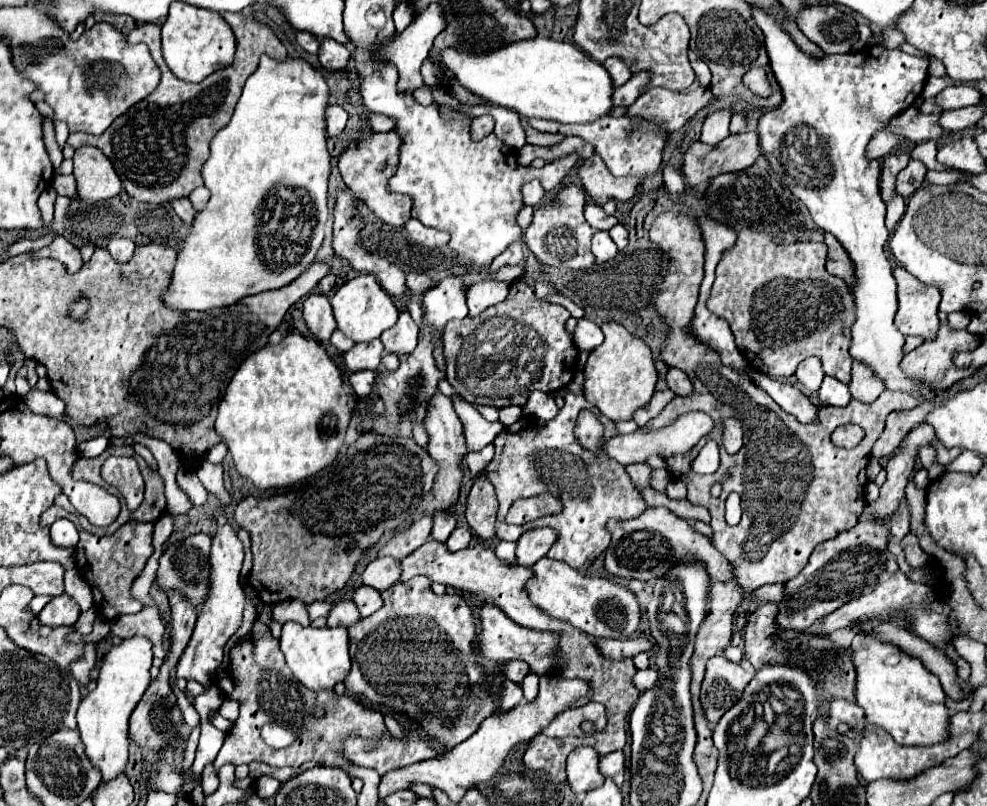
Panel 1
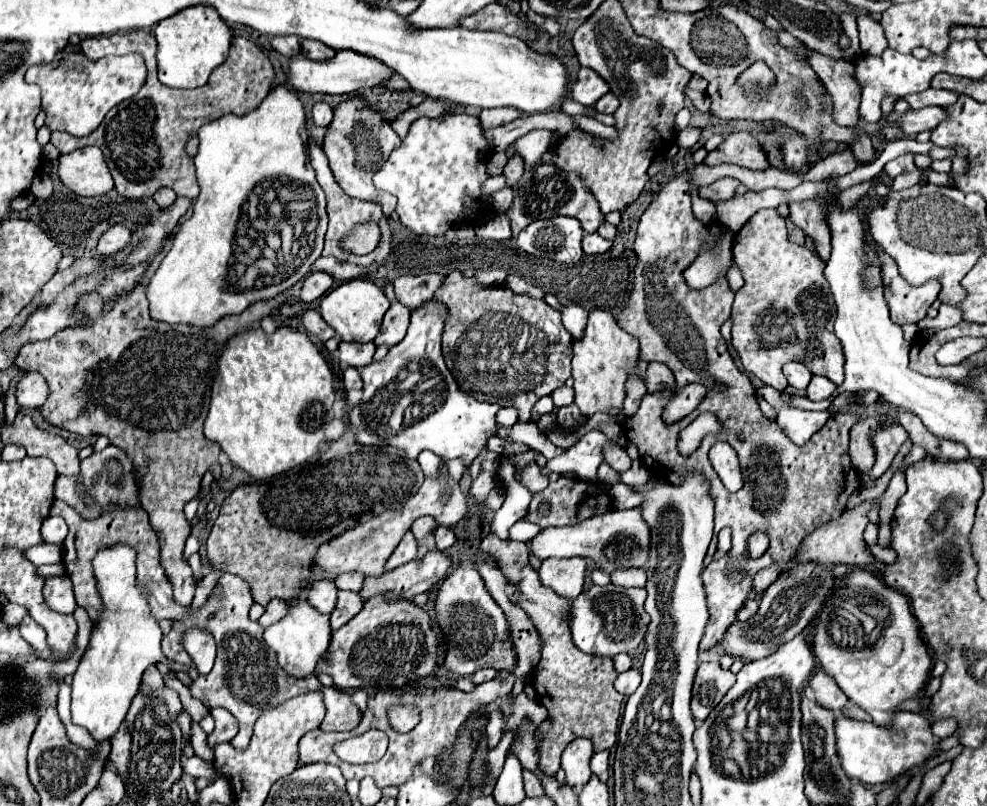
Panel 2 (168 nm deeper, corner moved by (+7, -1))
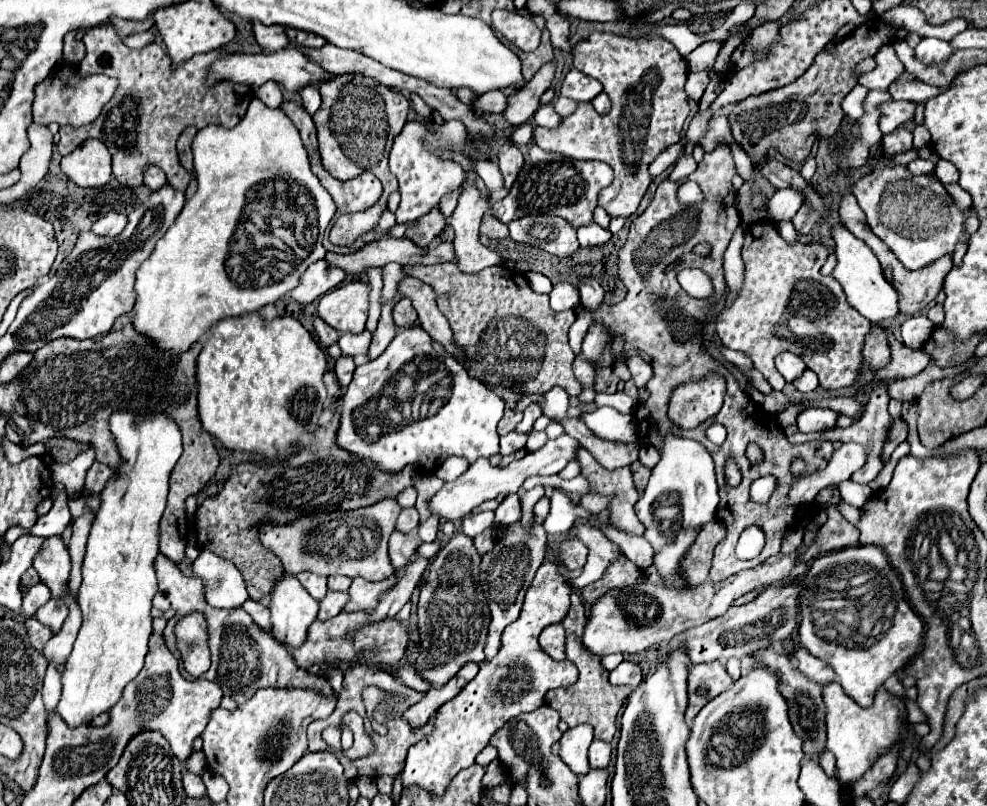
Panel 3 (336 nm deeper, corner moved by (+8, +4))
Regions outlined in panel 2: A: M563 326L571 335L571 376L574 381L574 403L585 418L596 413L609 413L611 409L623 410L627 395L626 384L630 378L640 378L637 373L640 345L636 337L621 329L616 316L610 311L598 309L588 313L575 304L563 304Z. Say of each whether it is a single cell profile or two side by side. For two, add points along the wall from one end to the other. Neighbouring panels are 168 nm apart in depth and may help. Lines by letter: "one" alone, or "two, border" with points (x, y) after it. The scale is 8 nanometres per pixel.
A: two, border (589, 313), (587, 315), (584, 335), (579, 340), (573, 341)

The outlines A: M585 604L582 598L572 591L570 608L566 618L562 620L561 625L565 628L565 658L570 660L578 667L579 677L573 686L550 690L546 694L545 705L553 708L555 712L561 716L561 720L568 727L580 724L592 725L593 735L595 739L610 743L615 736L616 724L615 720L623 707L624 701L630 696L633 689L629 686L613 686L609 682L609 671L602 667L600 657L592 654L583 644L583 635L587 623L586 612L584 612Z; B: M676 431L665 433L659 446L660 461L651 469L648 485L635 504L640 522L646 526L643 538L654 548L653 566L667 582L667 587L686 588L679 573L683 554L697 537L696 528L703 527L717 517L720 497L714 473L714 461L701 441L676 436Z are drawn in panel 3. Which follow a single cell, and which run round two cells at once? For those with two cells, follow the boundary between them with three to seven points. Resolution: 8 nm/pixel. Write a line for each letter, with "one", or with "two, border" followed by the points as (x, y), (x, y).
A: one
B: one

